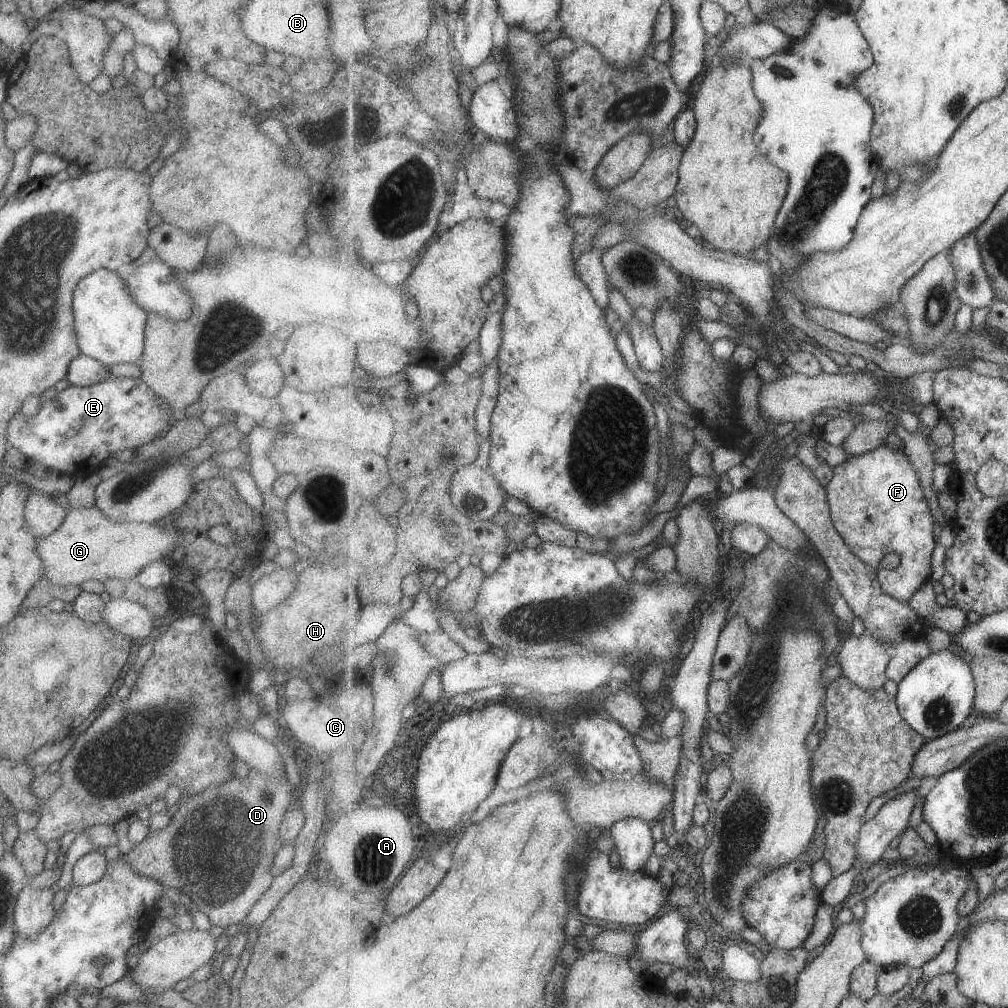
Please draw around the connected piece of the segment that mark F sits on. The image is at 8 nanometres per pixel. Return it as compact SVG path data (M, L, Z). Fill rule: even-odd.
M888 444L873 452L851 457L835 471L834 479L828 486L829 502L837 530L845 537L850 549L871 568L878 572L883 590L900 601L910 602L931 580L933 557L938 546L939 528L930 510L924 488L910 456L904 449L892 449ZM896 552L901 556L900 565L894 570L882 568L888 554Z

